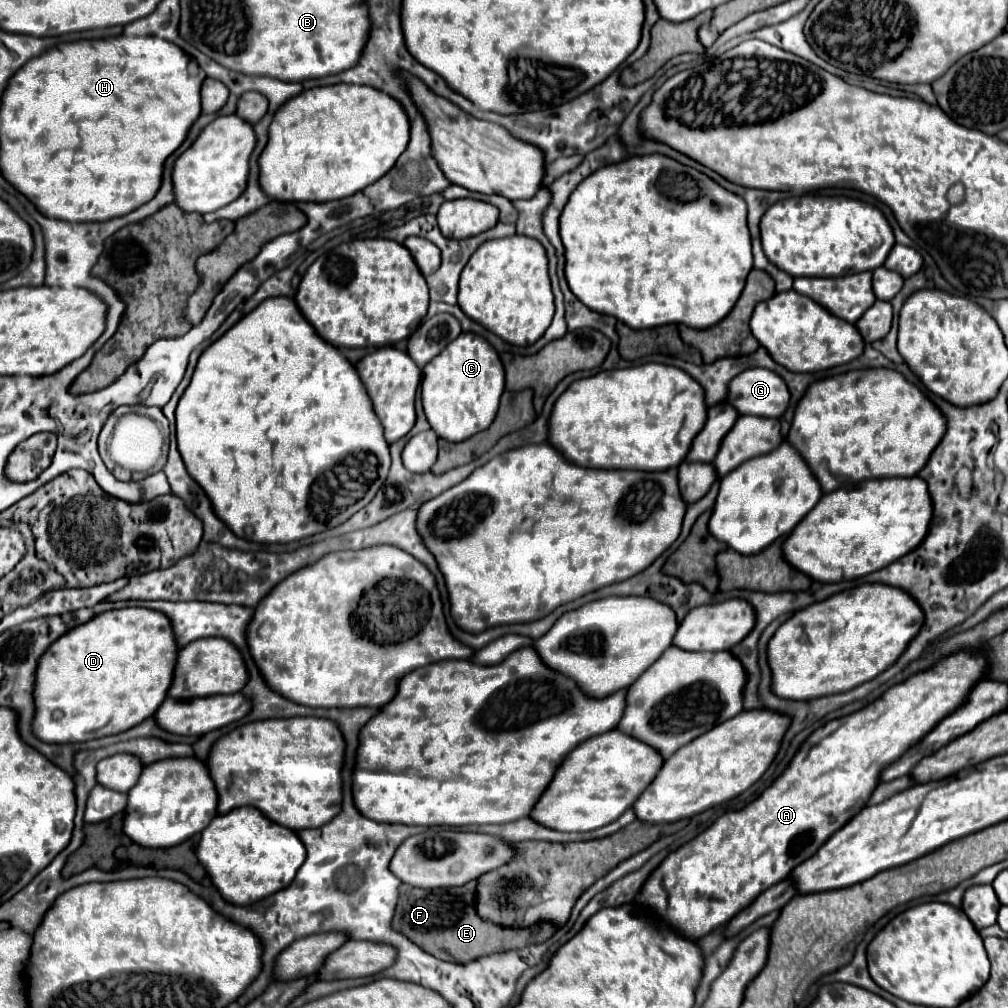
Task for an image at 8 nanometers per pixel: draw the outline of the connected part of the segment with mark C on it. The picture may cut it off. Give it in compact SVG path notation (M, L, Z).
M461 334L423 368L421 400L431 430L447 442L463 442L489 428L503 394L505 372L495 348L477 334Z

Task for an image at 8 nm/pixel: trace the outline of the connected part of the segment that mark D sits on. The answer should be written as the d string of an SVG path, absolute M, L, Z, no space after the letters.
M121 608L109 610L87 624L81 624L55 640L51 648L41 656L35 676L35 720L33 732L43 742L87 742L111 734L125 732L143 720L151 718L167 698L171 682L175 678L177 642L173 636L171 620L157 610L147 608Z

